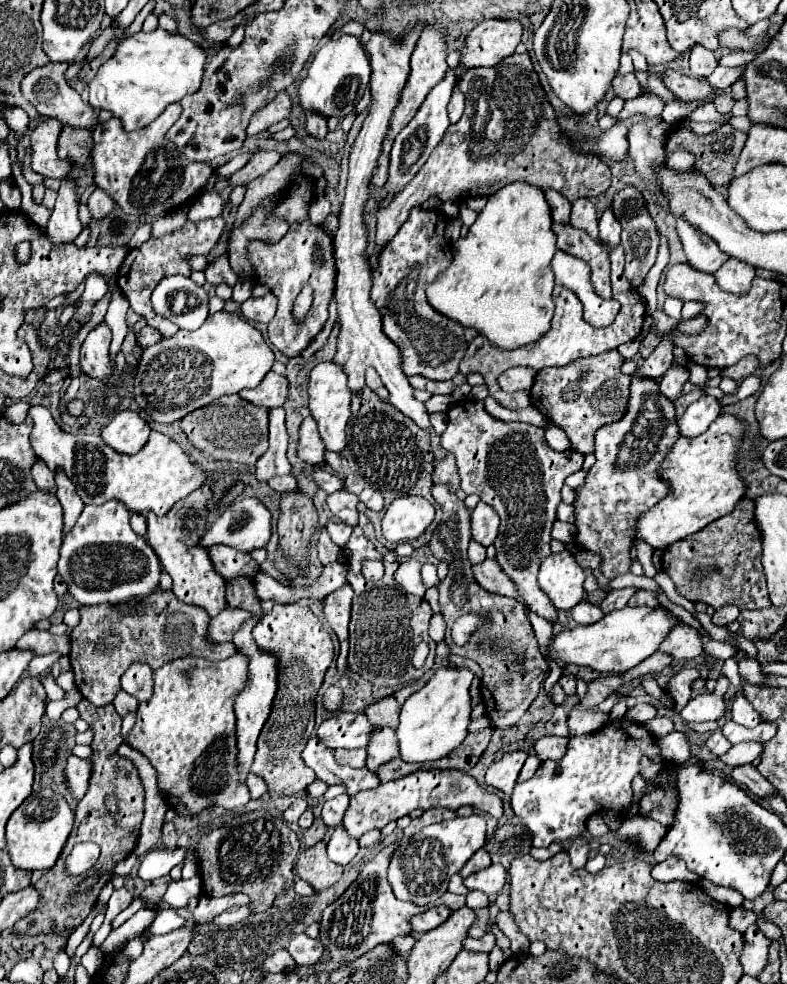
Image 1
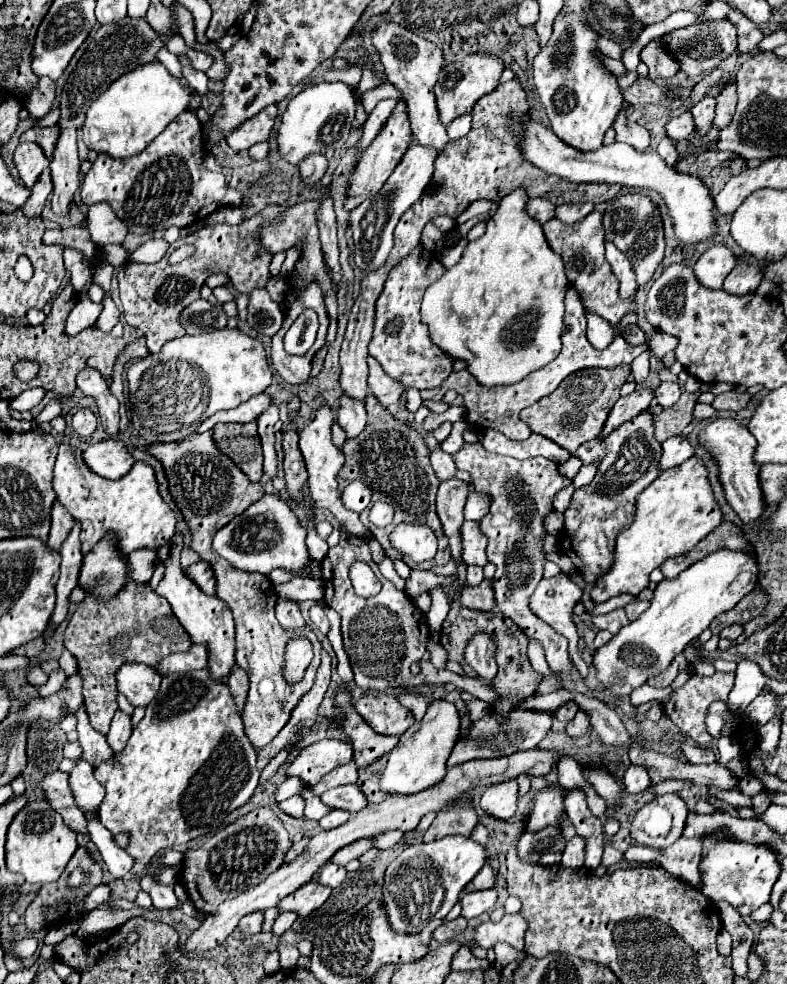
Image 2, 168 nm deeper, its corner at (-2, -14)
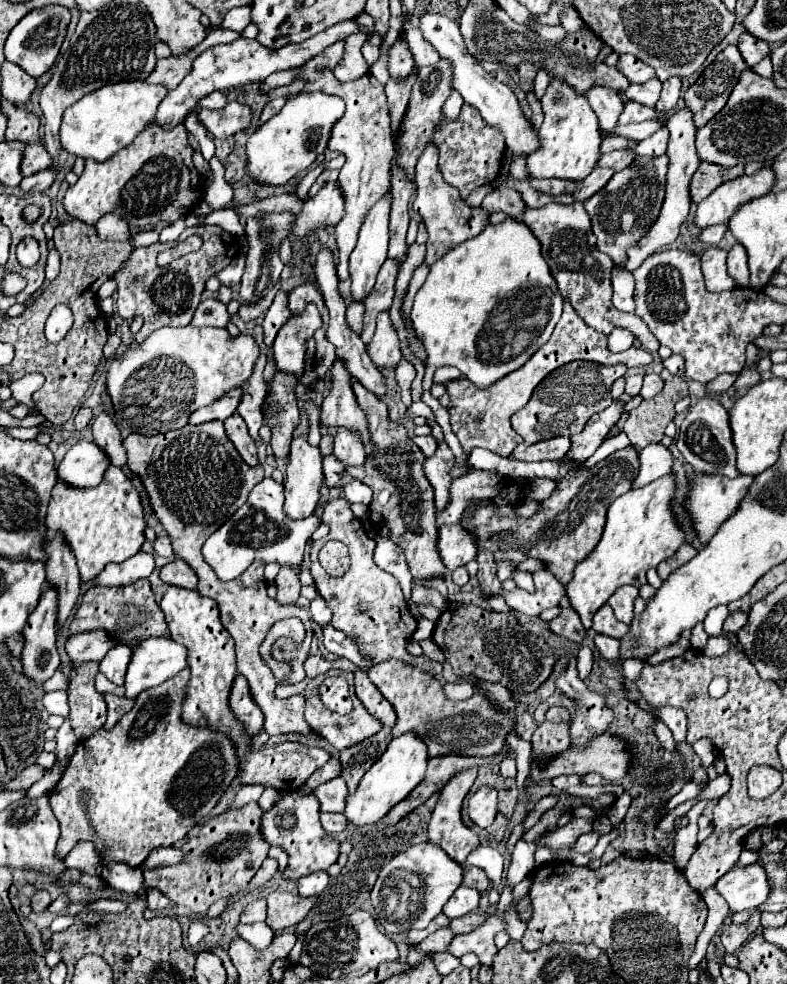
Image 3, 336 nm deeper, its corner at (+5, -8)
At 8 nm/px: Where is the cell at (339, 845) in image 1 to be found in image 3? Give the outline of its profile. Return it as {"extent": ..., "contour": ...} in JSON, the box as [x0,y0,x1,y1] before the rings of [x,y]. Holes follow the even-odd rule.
{"extent":[298,872,328,898],"contour":[[[314,872],[310,876],[304,876],[302,880],[298,880],[298,896],[300,898],[312,898],[312,896],[320,896],[322,890],[328,886],[328,874],[326,872]]]}

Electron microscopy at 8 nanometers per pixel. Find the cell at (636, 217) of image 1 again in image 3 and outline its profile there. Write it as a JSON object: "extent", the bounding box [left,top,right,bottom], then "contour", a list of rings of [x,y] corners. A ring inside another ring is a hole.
{"extent":[584,156,668,264],"contour":[[[638,156],[634,158],[634,166],[616,172],[610,182],[584,202],[586,212],[592,218],[592,232],[598,240],[598,250],[608,254],[614,264],[622,264],[626,260],[626,248],[636,244],[654,224],[660,214],[664,202],[664,186],[666,186],[666,164],[668,156]]]}

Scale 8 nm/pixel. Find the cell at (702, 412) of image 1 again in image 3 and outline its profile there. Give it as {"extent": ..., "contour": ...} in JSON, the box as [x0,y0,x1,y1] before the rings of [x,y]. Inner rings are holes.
{"extent":[632,444,672,488],"contour":[[[650,444],[640,452],[640,470],[632,488],[642,488],[656,478],[662,478],[672,468],[672,454],[662,444]]]}

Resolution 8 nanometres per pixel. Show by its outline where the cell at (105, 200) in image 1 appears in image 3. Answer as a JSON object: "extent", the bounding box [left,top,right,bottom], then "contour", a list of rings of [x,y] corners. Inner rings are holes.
{"extent":[96,214,130,240],"contour":[[[106,214],[102,220],[98,220],[96,230],[98,230],[100,240],[128,240],[130,238],[128,222],[118,218],[116,214]]]}

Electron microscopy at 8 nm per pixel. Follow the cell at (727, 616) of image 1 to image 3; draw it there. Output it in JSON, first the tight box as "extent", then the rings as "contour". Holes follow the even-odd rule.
{"extent":[724,612,748,632],"contour":[[[730,612],[730,616],[726,618],[724,622],[724,632],[738,632],[748,620],[748,614],[746,612]]]}

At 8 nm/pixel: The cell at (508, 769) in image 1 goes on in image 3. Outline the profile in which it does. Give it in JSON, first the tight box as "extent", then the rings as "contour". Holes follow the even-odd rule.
{"extent":[468,786,498,828],"contour":[[[490,786],[478,788],[468,802],[470,820],[480,828],[488,828],[494,822],[496,812],[498,812],[498,792]]]}

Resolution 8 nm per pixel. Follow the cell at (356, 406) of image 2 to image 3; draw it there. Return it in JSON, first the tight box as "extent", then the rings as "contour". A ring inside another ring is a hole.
{"extent":[334,428,366,466],"contour":[[[338,428],[338,434],[334,438],[334,456],[346,466],[362,466],[366,454],[362,450],[358,434],[350,432],[348,428]]]}

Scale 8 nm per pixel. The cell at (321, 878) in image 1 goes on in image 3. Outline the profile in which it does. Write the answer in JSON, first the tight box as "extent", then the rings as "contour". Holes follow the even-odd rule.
{"extent":[266,892,314,932],"contour":[[[270,892],[268,894],[268,918],[266,924],[276,932],[294,926],[306,918],[314,906],[314,898],[298,898],[298,894]]]}

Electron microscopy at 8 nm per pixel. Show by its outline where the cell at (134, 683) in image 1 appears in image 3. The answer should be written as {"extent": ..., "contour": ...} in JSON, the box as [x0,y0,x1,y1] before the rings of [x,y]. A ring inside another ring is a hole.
{"extent":[100,644,132,686],"contour":[[[116,644],[100,662],[100,672],[112,680],[118,686],[124,686],[124,674],[126,674],[126,666],[130,662],[130,654],[132,650],[124,644]]]}

